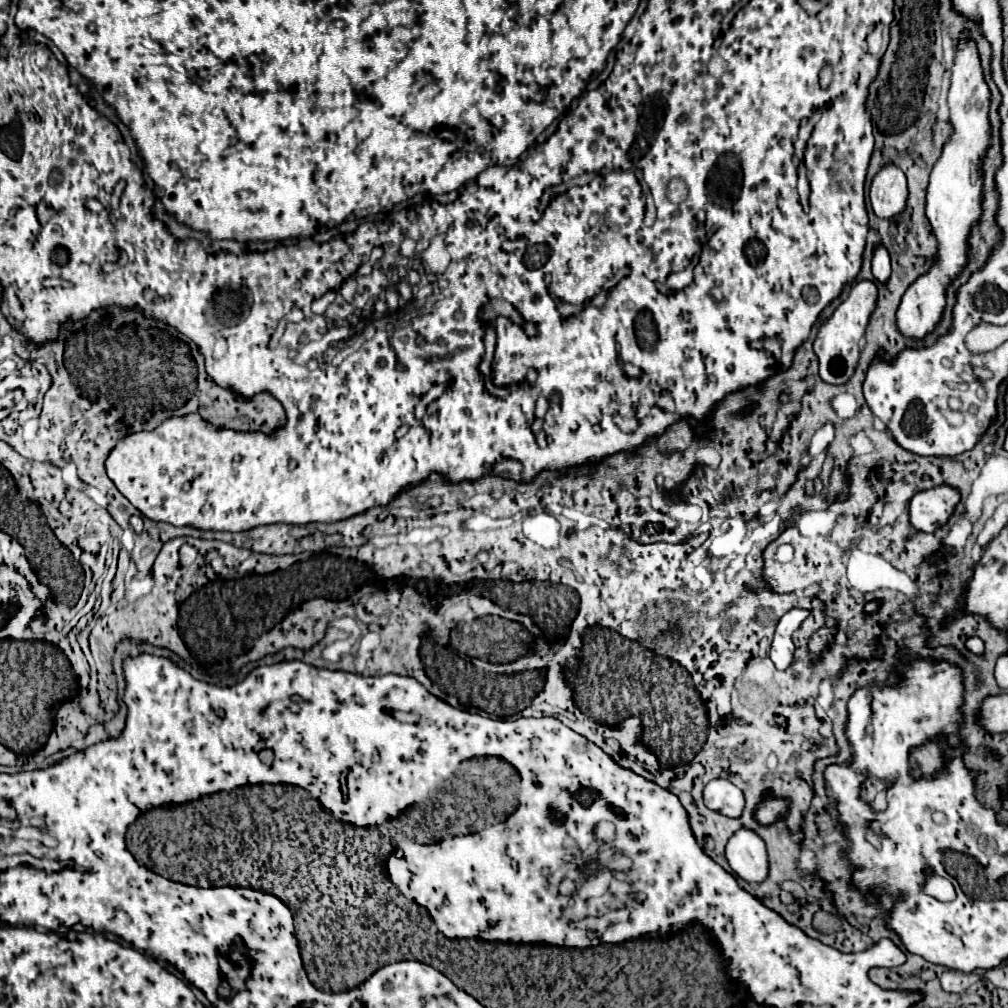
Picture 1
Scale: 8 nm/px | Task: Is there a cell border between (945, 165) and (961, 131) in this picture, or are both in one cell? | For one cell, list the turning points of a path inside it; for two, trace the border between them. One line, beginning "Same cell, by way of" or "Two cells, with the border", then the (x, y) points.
Same cell, by way of (960, 149)

